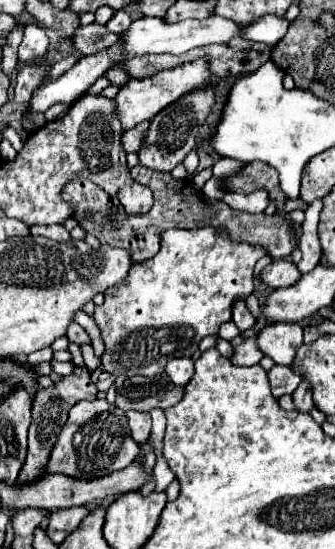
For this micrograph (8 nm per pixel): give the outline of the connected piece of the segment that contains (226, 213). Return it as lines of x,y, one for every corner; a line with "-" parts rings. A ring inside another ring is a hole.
141,164
131,168
131,172
133,172
133,180
151,188
153,198
155,198
153,210
149,210
145,216
127,216
127,212
123,212
121,204
115,196
109,196
107,192
103,192
99,186
95,186
87,178
75,178
75,180
67,182
63,186
61,196
67,204
71,204
73,218
87,234
97,236
101,244
127,250
131,254
133,262
143,262
147,258
153,258
159,252
161,232
165,232
169,228
203,228
203,226
213,226
217,230
221,228
221,230
227,230
231,240
239,240
239,242
245,240
249,244
261,246
271,258
285,258
291,254
291,250
295,246
295,240
291,236
291,232
293,232
291,222
287,222
279,214
269,216
263,212
249,214
249,212
233,210
223,200
211,202
203,192
193,188
191,182
175,180
169,172
151,172
149,168
143,168

